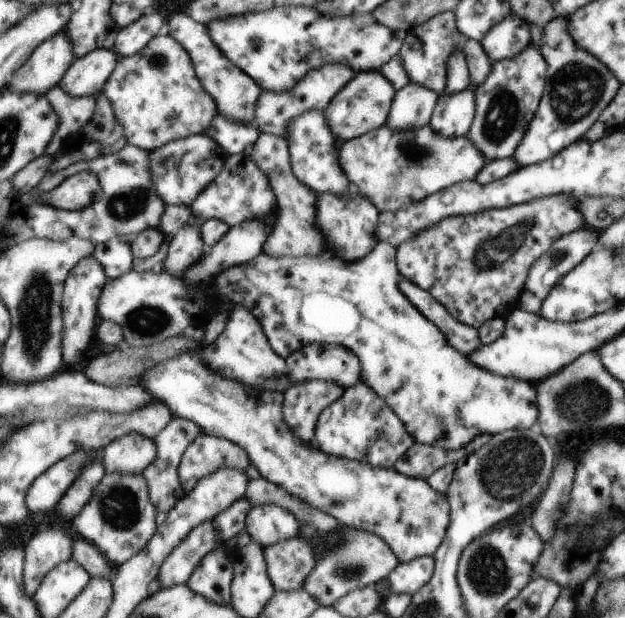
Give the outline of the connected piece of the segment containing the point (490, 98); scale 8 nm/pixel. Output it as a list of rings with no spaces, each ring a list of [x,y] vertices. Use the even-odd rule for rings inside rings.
[[[532,41],[522,53],[494,61],[492,66],[493,70],[485,83],[473,90],[476,101],[475,115],[467,136],[488,161],[510,158],[516,154],[526,129],[534,118],[539,100],[544,95],[548,68],[541,50],[539,51]]]

